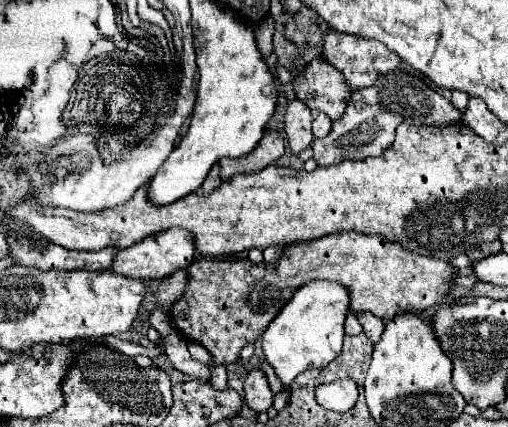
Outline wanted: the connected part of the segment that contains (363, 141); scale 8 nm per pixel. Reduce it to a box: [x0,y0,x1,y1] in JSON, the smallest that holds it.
[313,64,459,166]

